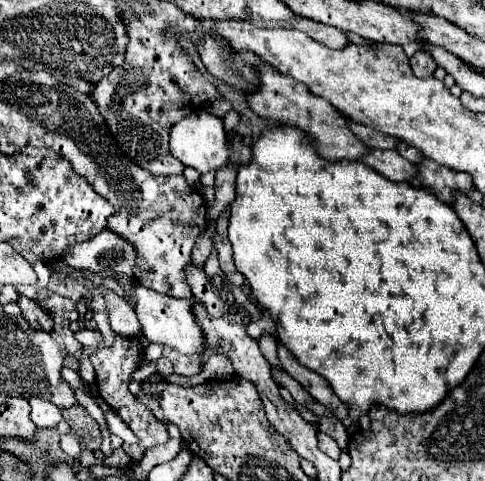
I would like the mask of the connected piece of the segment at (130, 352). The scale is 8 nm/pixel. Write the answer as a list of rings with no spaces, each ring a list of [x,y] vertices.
[[[117,337],[111,347],[103,347],[99,351],[91,353],[91,357],[89,357],[95,367],[95,381],[97,381],[97,391],[99,391],[101,399],[129,425],[129,429],[139,439],[137,445],[123,445],[125,453],[135,461],[139,461],[147,449],[169,441],[165,423],[157,421],[157,417],[129,391],[129,381],[133,379],[133,373],[137,371],[141,357],[143,357],[143,347],[139,345],[139,339],[135,339],[135,337]]]

